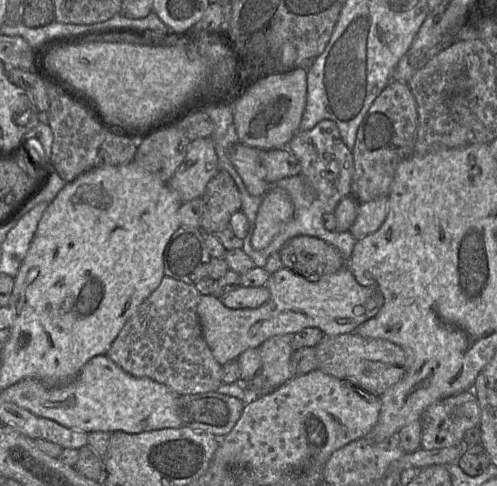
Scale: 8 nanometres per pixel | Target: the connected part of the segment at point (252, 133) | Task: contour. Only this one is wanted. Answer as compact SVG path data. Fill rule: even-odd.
M303 67L253 80L229 104L239 142L261 150L287 148L292 137L299 131L306 99L307 69Z

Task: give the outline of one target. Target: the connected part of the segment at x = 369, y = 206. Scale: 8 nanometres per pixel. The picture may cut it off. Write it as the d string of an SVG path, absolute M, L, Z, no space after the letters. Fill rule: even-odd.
M381 196L375 200L359 204L358 214L349 232L356 240L375 232L387 215L388 198Z

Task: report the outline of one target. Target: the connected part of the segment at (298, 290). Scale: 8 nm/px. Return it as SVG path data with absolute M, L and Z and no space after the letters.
M348 266L334 273L324 275L316 281L307 280L292 270L282 267L270 274L265 287L270 292L270 298L260 307L253 309L231 309L224 306L221 300L213 295L200 295L197 313L202 334L215 360L220 365L223 366L226 362L236 359L247 349L259 347L264 341L273 336L293 335L307 327L319 328L324 336L354 333L359 325L379 312L384 302L381 292L376 287L360 285Z

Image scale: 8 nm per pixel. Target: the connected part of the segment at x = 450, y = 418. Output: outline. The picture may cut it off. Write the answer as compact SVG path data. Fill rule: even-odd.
M474 387L430 405L421 416L421 448L434 450L464 444L465 432L479 426L480 418Z

